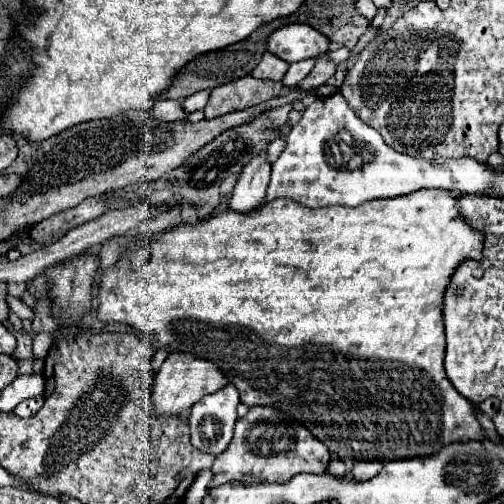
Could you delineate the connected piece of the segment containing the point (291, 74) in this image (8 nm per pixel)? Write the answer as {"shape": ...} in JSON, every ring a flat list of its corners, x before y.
{"shape":[[310,58,310,60,302,60,302,62,294,62,294,64,290,64,286,76,282,78,282,84,284,84,286,88,294,88,300,80,306,78,306,74,312,70,314,62,316,62,316,60]]}

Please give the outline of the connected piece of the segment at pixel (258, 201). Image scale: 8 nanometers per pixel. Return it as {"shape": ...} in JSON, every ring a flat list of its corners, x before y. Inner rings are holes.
{"shape":[[260,152,240,174,238,184,234,186,230,198,230,210,246,214,262,204,266,204,266,188,270,180,270,164,266,164,266,152]]}

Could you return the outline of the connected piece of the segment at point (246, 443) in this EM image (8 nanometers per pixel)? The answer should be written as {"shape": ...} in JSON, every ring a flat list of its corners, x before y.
{"shape":[[250,408,248,414,236,422,234,438,226,448,226,452,216,456,210,468,214,472,214,478,210,480,208,488,216,488,228,482,246,482,246,484,286,482,302,472,322,474,326,472,328,462,330,462,328,448,318,438,314,438,308,428,298,424,292,416,272,408]]}

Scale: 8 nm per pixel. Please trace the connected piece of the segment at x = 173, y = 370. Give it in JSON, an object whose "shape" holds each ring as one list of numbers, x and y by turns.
{"shape":[[172,352,160,366,156,374,156,386,154,386,154,402,160,414,164,412,180,412,192,408,202,396,212,394,228,384,226,376,214,368,208,360,198,360,198,356,190,356,188,352]]}

